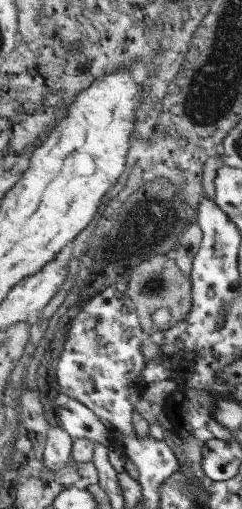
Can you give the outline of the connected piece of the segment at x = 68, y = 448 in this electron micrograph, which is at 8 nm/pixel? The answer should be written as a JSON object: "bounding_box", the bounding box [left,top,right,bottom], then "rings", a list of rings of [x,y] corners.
{"bounding_box":[44,421,74,470],"rings":[[[55,421],[45,431],[44,463],[51,470],[63,468],[72,458],[74,438]]]}

